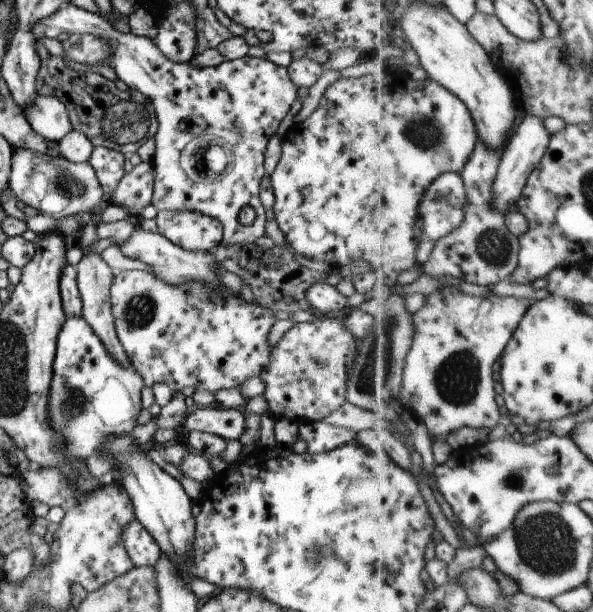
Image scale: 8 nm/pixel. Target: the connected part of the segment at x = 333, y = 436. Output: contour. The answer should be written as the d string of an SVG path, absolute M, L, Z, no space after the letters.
M308 422L299 425L299 438L307 444L312 454L328 452L358 440L358 434L350 428L332 426L328 422Z

